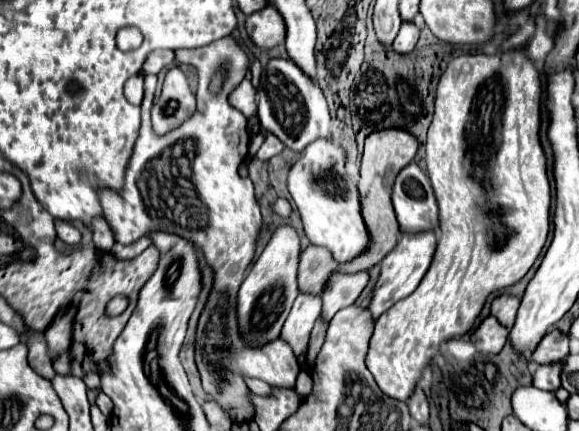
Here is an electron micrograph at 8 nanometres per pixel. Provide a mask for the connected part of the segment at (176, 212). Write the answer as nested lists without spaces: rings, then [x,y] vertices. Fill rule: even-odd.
[[[223,37],[207,47],[180,49],[177,61],[197,67],[197,113],[181,127],[167,135],[157,135],[151,127],[141,127],[139,139],[125,173],[125,187],[117,195],[111,189],[99,193],[105,219],[123,245],[135,243],[153,231],[165,231],[191,239],[201,247],[209,267],[215,273],[213,289],[199,317],[195,335],[195,363],[205,393],[225,411],[253,411],[245,377],[257,377],[273,387],[289,389],[301,371],[293,349],[283,339],[261,347],[245,347],[241,331],[237,331],[237,291],[245,279],[257,249],[257,237],[263,225],[259,203],[253,193],[251,179],[239,175],[239,165],[247,155],[249,133],[247,119],[227,101],[229,93],[247,73],[247,55],[235,39]],[[225,67],[229,75],[217,93],[209,91],[213,71]]]

